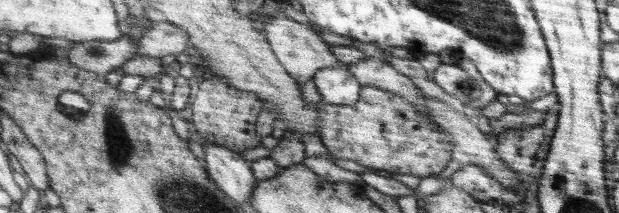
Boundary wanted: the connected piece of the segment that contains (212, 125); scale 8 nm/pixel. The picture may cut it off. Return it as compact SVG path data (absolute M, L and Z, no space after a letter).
M215 77L201 82L194 102L189 104L189 111L192 112L191 121L195 124L197 132L207 142L224 146L236 153L262 144L262 138L256 131L256 124L263 108L264 100L255 93L237 90L229 86L229 82L225 82L223 78Z

